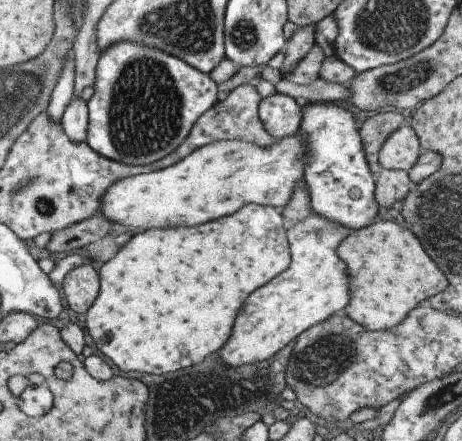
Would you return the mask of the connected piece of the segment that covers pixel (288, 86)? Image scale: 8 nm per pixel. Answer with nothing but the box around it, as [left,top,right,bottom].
[273,76,349,106]

